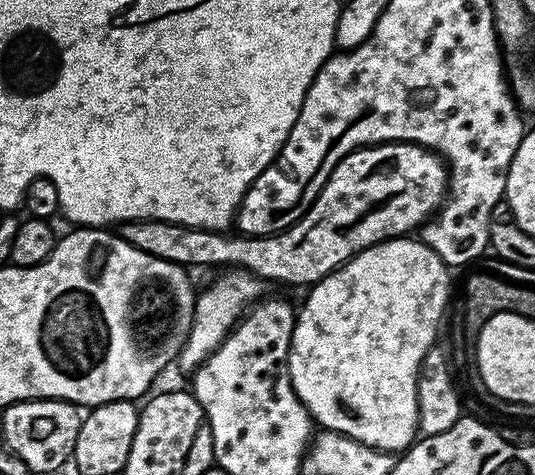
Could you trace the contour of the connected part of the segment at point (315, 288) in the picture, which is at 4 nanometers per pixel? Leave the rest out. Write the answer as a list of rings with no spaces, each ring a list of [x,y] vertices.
[[[397,236],[395,240],[383,240],[350,257],[341,268],[335,268],[329,276],[307,289],[308,297],[296,312],[296,325],[288,351],[288,373],[298,398],[321,429],[340,432],[351,440],[389,454],[400,454],[412,447],[420,426],[416,379],[420,376],[420,363],[424,361],[424,356],[437,343],[436,331],[440,328],[440,319],[448,304],[448,272],[450,273],[449,265],[444,264],[442,258],[438,258],[438,254],[434,254],[434,250],[430,250],[430,246],[423,244],[419,238]]]

